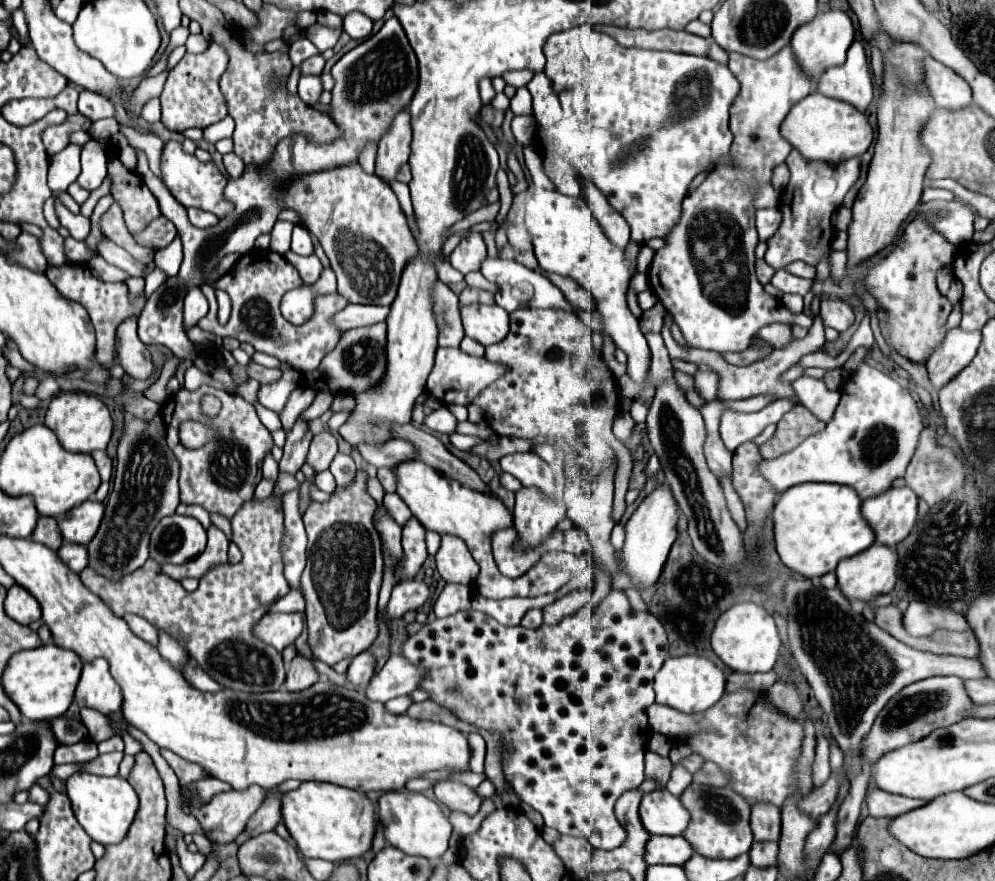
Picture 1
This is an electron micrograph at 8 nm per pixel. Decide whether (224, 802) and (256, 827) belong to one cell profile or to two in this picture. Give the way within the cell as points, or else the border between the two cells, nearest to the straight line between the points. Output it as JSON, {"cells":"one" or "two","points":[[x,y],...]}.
{"cells":"two","points":[[246,830],[249,819],[270,794],[276,792],[284,794]]}

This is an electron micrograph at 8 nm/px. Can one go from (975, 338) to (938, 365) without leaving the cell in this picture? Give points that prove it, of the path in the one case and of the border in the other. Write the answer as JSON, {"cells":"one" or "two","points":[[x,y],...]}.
{"cells":"one","points":[[943,361]]}

